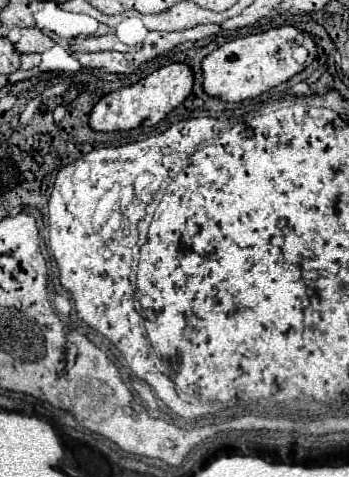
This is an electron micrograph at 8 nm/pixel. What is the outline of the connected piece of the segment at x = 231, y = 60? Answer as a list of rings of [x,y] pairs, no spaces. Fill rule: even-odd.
[[[281,26],[281,28],[261,32],[261,34],[237,38],[237,40],[231,40],[227,44],[215,48],[211,54],[207,54],[203,58],[203,62],[201,62],[203,90],[205,90],[205,94],[219,98],[223,102],[239,103],[243,100],[251,100],[251,98],[275,88],[275,82],[281,84],[281,82],[289,80],[291,76],[299,74],[301,70],[305,70],[315,60],[315,54],[317,54],[317,48],[315,48],[313,38],[307,32],[297,30],[295,26]],[[299,46],[303,46],[309,52],[309,56],[303,64],[299,64],[291,58]]]

